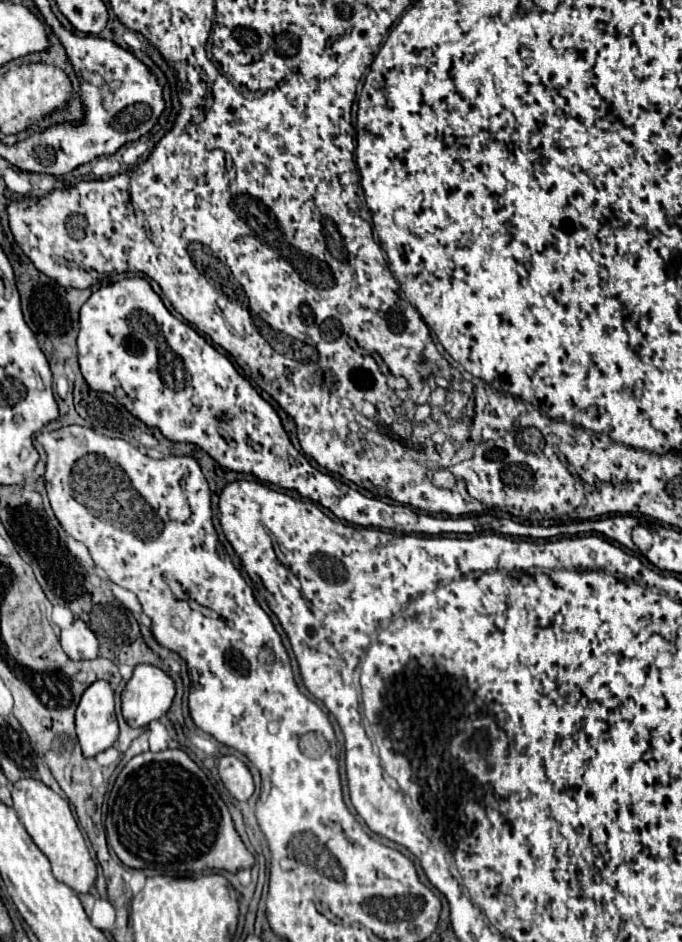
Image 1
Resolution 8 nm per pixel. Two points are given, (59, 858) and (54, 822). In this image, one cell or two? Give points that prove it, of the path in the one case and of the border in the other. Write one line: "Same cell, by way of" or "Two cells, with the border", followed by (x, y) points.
Same cell, by way of (59, 840)

